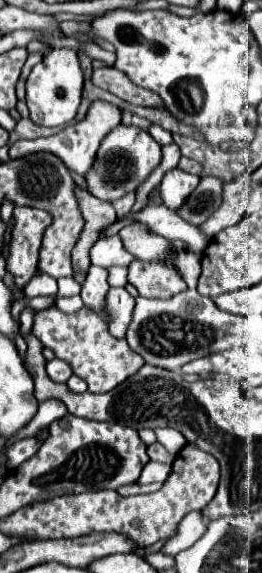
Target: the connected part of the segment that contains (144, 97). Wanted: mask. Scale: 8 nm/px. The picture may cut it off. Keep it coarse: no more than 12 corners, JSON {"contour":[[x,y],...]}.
{"contour":[[95,68],[91,82],[139,106],[163,106],[117,68]]}

